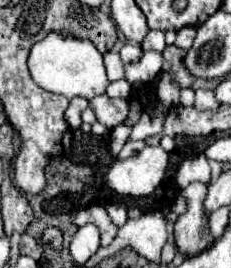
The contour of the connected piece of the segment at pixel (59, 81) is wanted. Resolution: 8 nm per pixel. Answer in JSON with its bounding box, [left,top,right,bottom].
[27,31,109,99]

